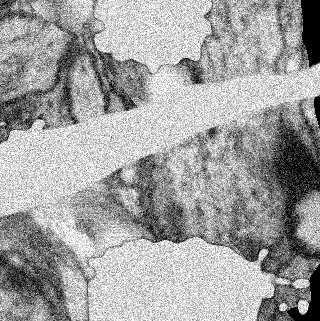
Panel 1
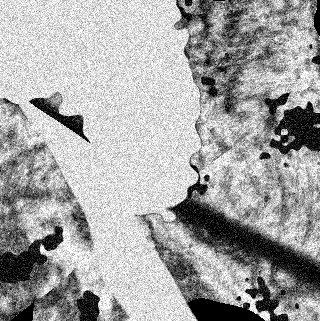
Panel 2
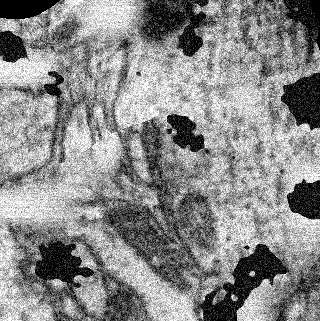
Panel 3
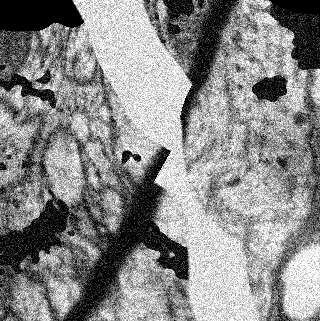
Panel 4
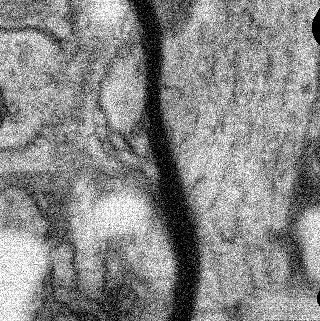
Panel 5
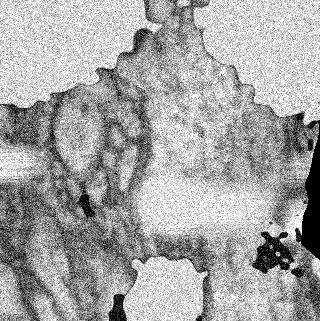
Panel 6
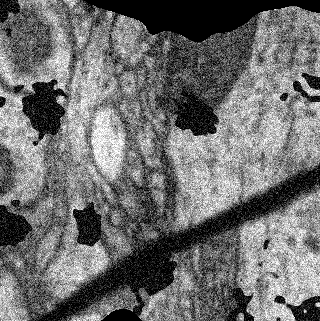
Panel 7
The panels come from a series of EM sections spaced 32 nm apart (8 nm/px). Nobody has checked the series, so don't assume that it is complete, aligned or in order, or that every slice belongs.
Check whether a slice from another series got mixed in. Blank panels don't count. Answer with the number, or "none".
none

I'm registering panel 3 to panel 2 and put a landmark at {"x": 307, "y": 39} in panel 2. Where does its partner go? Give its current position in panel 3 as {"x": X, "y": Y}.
{"x": 297, "y": 49}

